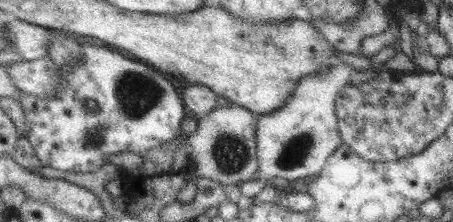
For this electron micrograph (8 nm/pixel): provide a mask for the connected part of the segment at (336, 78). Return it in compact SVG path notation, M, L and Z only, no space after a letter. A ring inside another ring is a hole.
M336 62L321 74L298 80L286 103L269 114L257 116L255 130L256 170L248 180L273 181L284 178L291 182L318 176L326 160L343 144L337 130L334 102L338 92L354 74L348 64Z

